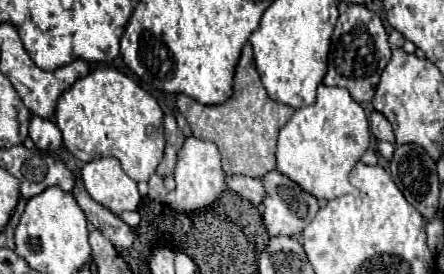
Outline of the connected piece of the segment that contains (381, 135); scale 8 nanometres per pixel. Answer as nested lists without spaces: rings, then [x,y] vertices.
[[[372,112],[370,114],[370,132],[372,136],[376,138],[376,142],[392,142],[394,144],[394,132],[392,132],[392,126],[388,124],[388,120],[384,120],[384,116],[380,112]]]

